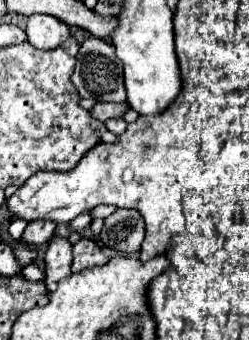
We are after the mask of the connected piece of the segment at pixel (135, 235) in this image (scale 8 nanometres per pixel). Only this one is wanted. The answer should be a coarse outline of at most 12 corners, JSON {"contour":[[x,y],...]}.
{"contour":[[138,210],[106,218],[104,246],[132,254],[140,250],[144,218]]}

